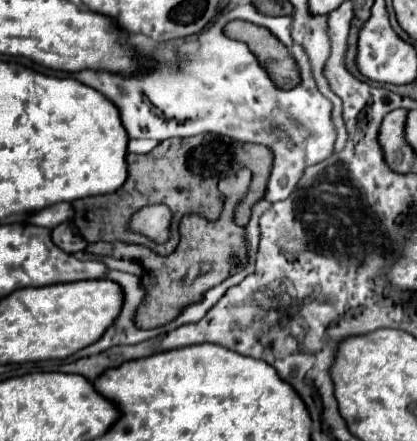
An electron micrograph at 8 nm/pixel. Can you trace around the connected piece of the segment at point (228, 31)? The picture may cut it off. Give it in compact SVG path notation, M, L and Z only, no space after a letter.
M229 21L223 27L223 33L229 39L243 41L253 55L257 55L259 63L269 71L269 77L279 89L291 89L299 83L299 73L293 57L287 47L273 37L265 27L253 25L249 21Z

